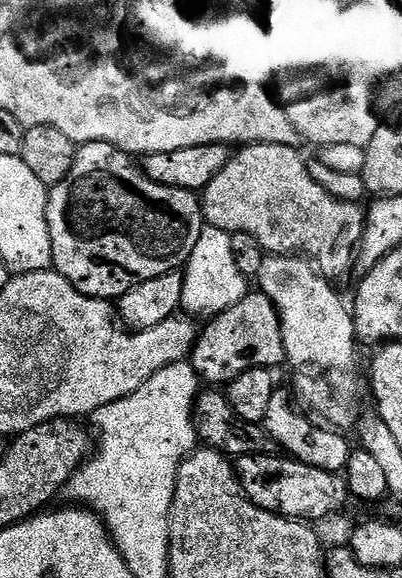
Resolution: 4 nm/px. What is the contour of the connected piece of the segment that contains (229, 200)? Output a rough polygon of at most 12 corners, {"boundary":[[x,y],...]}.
{"boundary":[[247,144],[201,193],[207,225],[266,254],[356,264],[365,211],[298,148]]}

